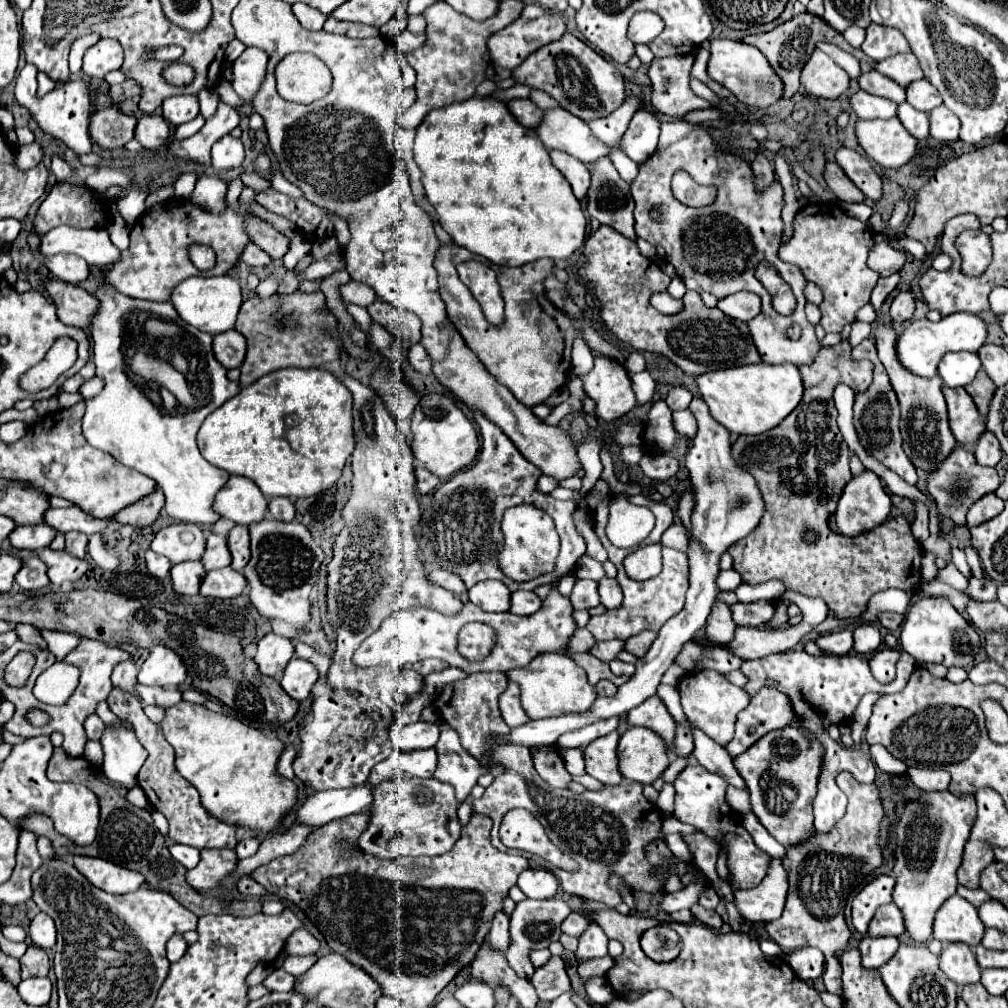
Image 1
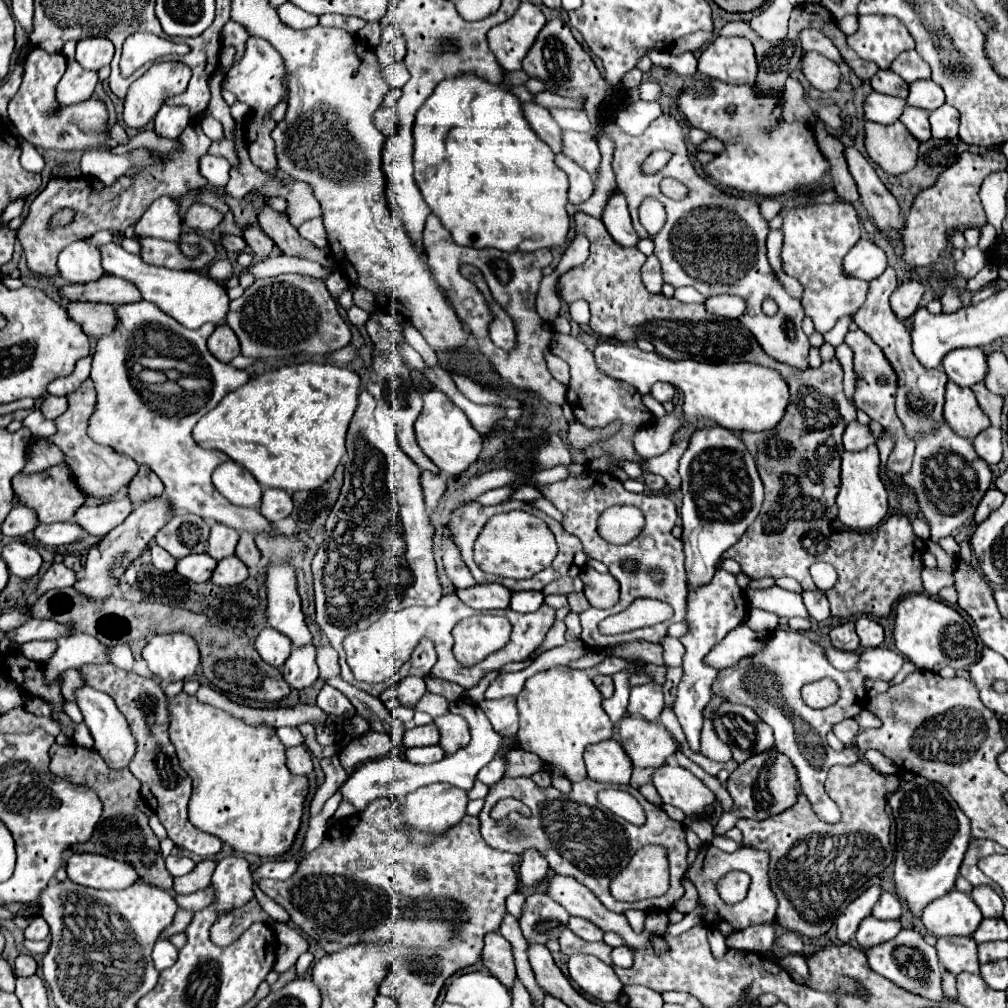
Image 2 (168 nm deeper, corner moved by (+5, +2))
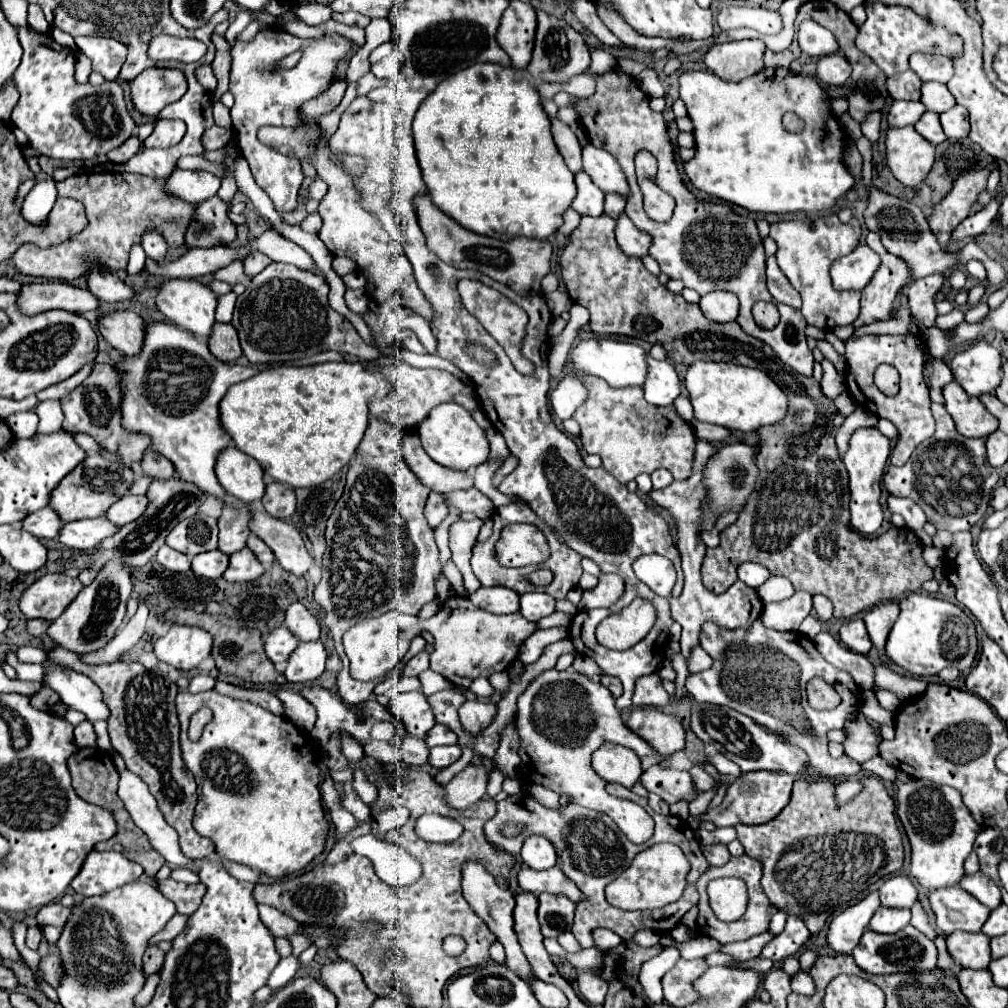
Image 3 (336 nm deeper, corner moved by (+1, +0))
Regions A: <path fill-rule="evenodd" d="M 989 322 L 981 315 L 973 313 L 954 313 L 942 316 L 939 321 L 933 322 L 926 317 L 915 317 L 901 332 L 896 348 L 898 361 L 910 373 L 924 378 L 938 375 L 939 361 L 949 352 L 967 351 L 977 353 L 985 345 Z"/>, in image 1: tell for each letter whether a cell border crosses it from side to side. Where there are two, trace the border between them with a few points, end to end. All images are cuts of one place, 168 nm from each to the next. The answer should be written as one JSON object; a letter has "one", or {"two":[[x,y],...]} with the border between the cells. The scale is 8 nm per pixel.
{"A":"one"}

